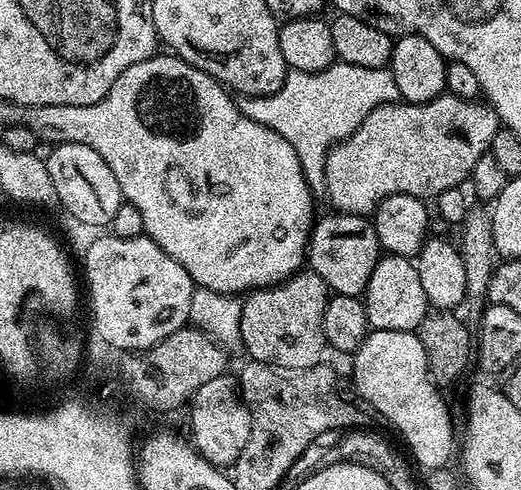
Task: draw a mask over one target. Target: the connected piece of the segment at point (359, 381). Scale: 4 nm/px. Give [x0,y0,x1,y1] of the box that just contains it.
[352,330,457,470]

